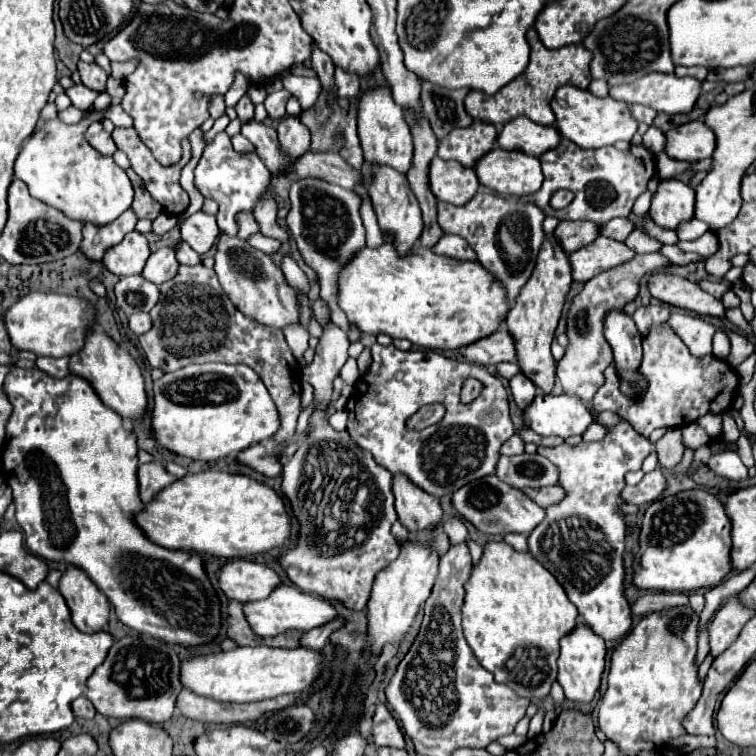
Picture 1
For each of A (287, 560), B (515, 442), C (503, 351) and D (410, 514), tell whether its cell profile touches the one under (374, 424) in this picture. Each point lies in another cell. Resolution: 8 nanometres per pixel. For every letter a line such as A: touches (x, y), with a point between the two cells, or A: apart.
A: touches (369, 452)
B: touches (503, 443)
C: touches (479, 364)
D: touches (416, 484)

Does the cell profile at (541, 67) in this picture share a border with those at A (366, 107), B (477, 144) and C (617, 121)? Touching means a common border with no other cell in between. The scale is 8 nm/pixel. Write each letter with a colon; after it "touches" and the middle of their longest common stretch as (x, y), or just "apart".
A: apart
B: touches (486, 122)
C: touches (555, 93)

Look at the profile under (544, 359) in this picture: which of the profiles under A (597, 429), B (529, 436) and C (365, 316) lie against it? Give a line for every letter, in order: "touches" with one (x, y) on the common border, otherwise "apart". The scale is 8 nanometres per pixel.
A: apart
B: apart
C: touches (504, 314)

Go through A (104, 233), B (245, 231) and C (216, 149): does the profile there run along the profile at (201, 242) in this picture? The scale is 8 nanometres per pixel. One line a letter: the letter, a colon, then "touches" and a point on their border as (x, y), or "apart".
A: apart
B: apart
C: touches (217, 223)

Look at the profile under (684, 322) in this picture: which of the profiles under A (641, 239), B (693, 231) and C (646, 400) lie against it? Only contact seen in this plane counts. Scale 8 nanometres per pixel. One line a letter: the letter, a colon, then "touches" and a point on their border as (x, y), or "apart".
A: apart
B: apart
C: touches (685, 344)

